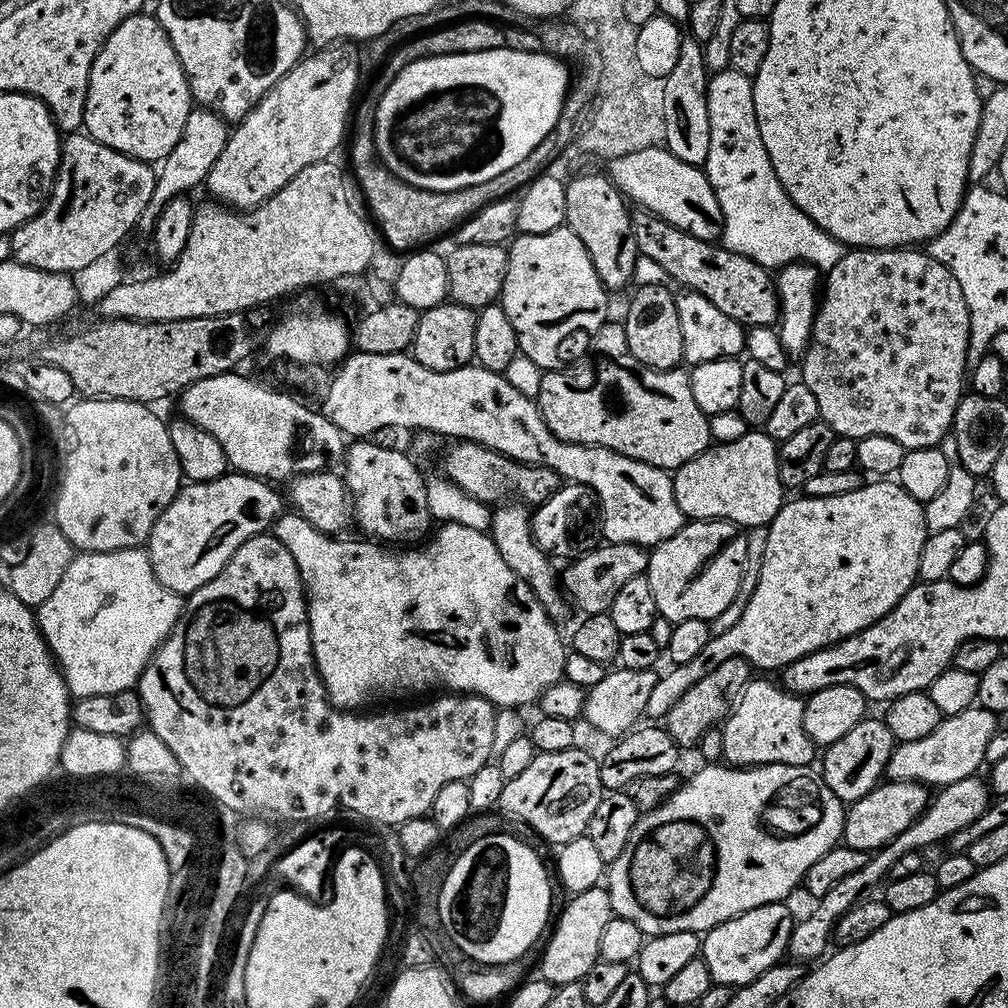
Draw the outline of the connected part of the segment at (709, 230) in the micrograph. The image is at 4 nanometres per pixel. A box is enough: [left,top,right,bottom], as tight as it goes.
[606,146,724,242]

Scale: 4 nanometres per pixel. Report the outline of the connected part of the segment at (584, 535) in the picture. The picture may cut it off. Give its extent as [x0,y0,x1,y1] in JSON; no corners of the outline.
[530,483,601,558]

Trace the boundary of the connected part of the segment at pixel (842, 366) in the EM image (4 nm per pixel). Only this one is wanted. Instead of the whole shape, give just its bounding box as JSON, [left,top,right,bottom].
[801,248,972,449]

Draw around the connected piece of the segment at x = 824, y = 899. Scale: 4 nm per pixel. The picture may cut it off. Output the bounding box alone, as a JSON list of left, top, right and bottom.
[787,774,990,962]

